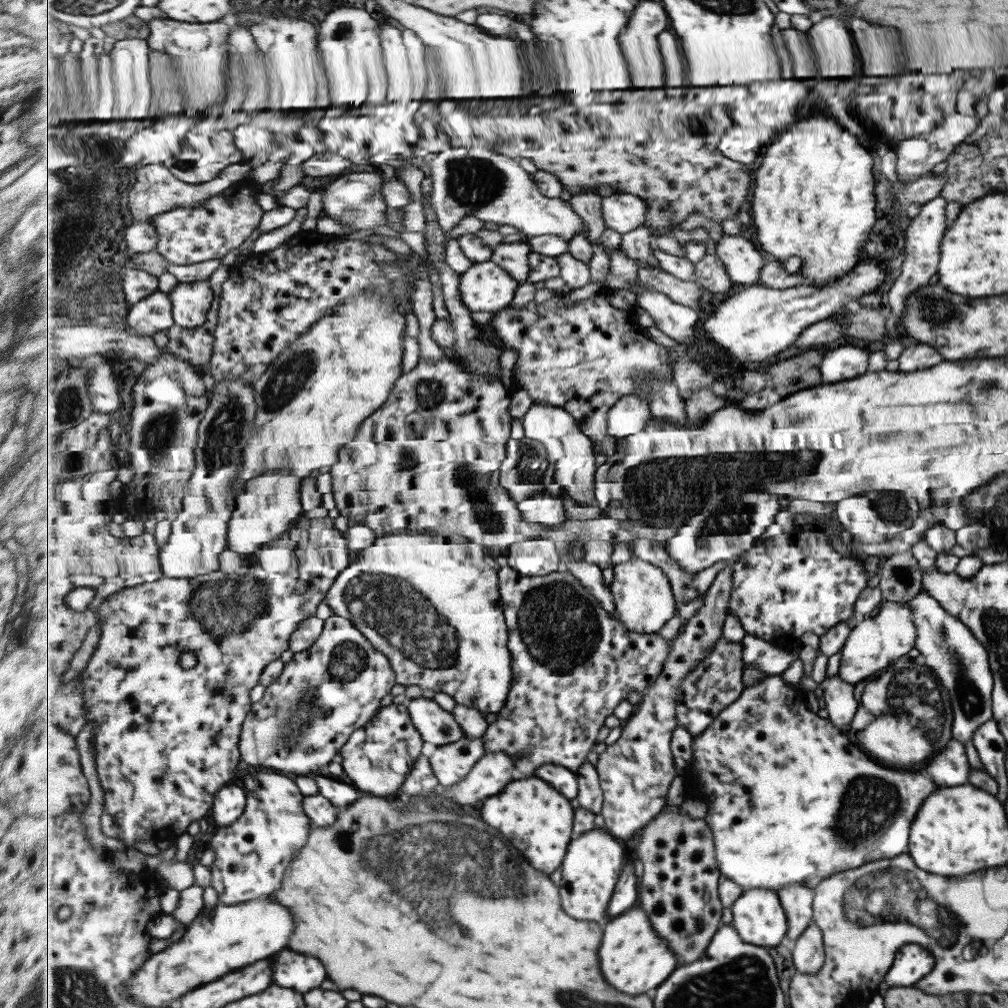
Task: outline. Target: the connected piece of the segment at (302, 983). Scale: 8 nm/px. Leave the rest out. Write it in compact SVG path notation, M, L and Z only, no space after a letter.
M285 950L277 954L275 960L277 960L275 985L307 994L309 990L319 988L327 980L327 968L319 958Z

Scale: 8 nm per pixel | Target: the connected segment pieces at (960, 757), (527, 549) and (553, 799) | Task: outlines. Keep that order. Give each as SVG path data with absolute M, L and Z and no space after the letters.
M951 739L939 754L927 760L925 770L937 784L959 786L969 782L971 767L964 754L964 746Z
M546 536L512 544L507 562L525 576L551 575L564 566L555 542Z
M527 778L509 784L505 792L493 796L483 806L483 818L489 820L495 828L499 828L505 836L529 856L529 862L541 872L553 874L564 864L568 855L569 842L572 842L576 810L559 790L555 790L549 782L541 778Z

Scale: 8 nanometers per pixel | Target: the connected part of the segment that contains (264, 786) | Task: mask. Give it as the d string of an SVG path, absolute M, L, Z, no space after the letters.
M266 769L265 772L250 770L255 775L259 788L248 793L245 812L241 818L228 827L218 827L211 839L211 848L215 853L215 861L209 866L213 877L212 887L219 894L220 902L233 906L248 903L250 900L265 899L284 887L286 872L292 868L299 851L307 845L312 834L312 818L305 812L306 796L296 784L293 777L283 773L275 773Z

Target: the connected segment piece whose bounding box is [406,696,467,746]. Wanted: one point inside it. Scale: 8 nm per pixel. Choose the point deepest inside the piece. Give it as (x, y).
(437, 726)

